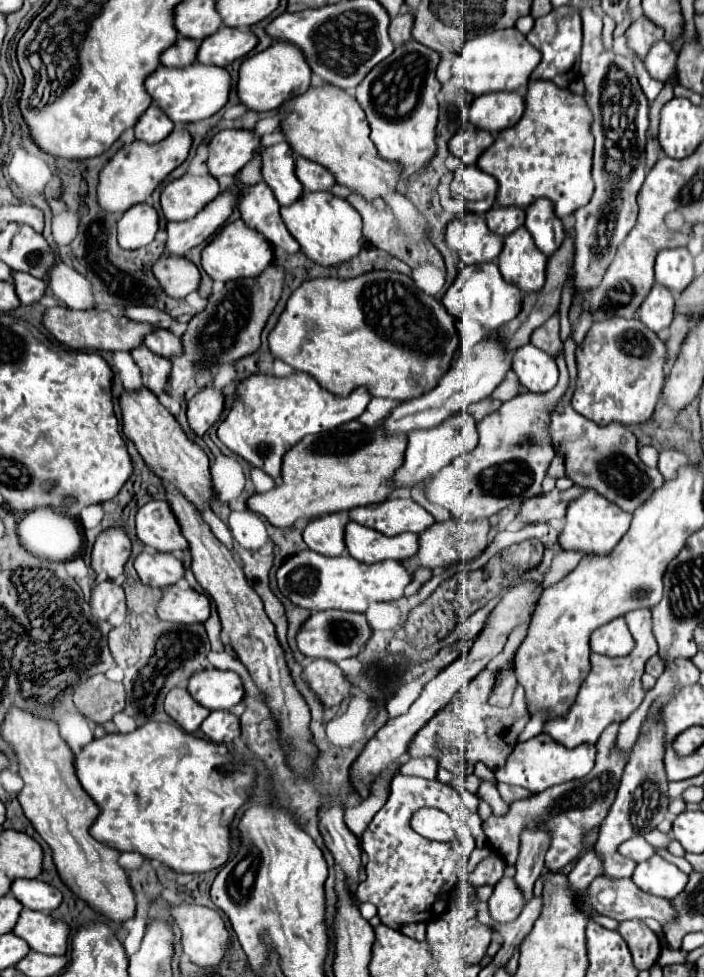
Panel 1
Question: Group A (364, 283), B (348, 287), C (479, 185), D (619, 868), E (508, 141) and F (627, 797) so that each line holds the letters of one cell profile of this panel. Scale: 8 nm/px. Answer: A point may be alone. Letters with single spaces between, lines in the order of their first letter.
A B
C
D F
E

